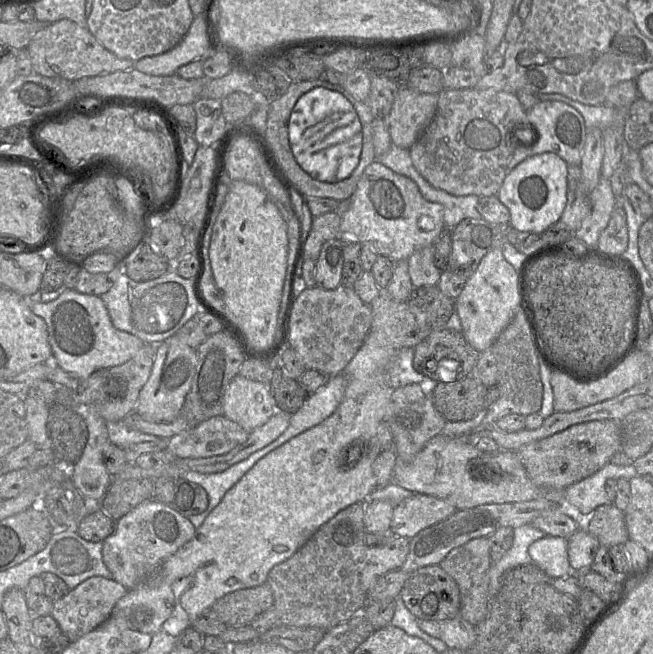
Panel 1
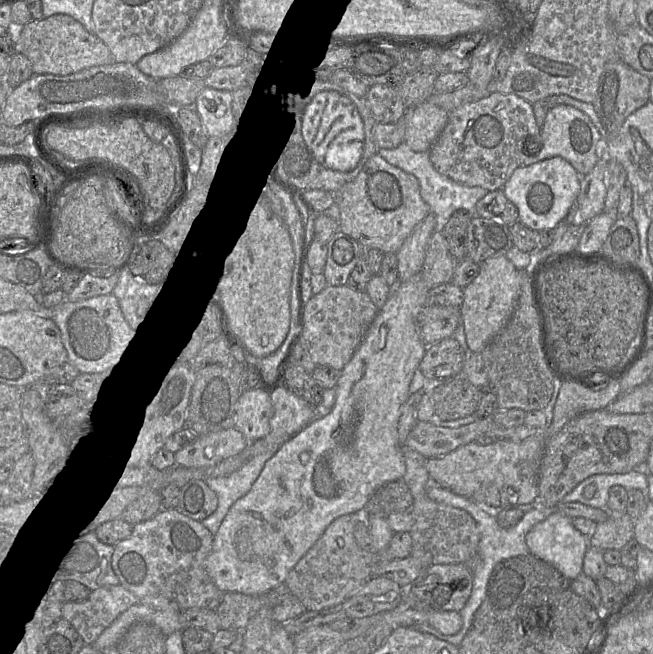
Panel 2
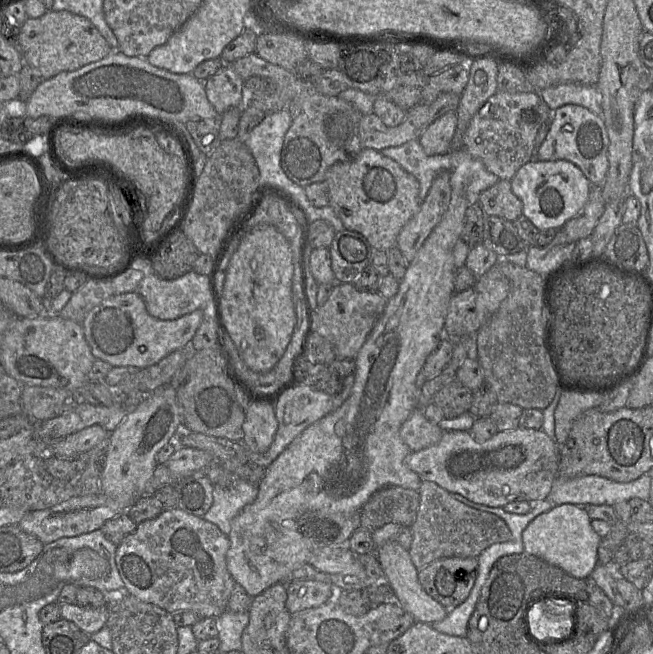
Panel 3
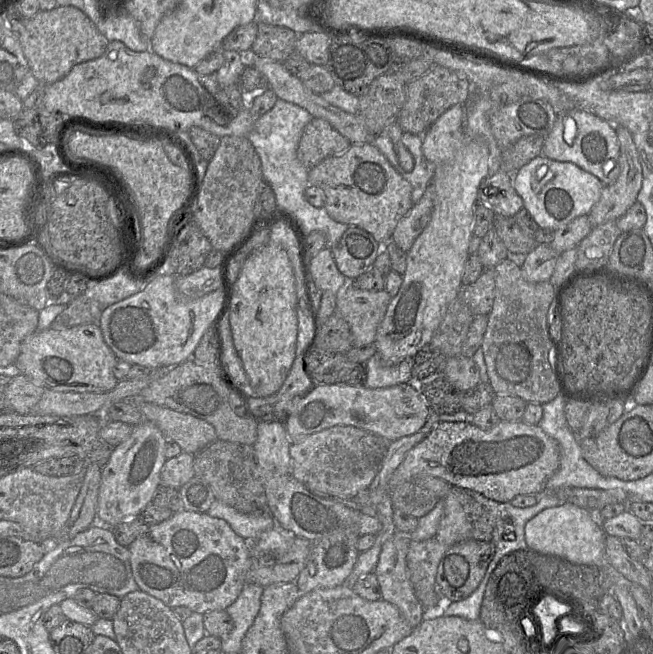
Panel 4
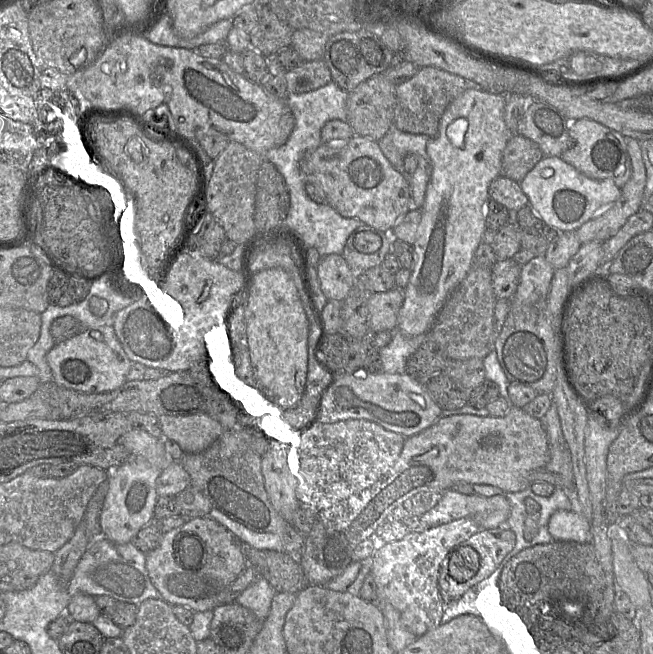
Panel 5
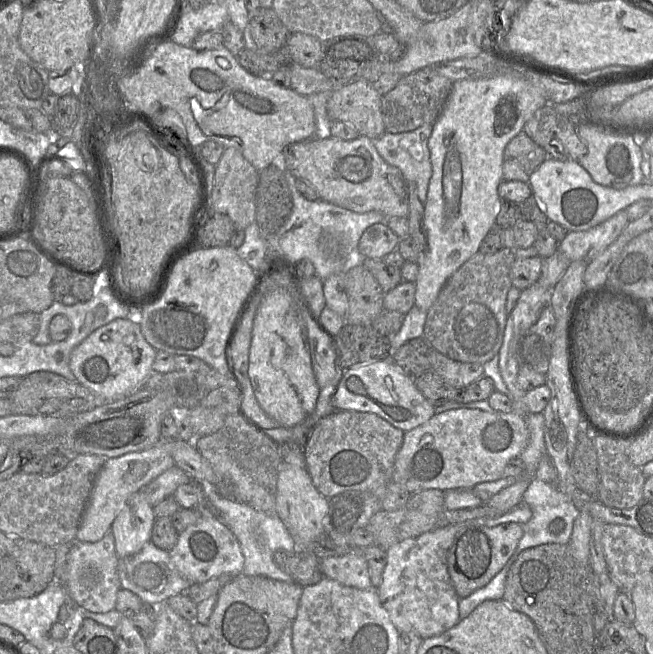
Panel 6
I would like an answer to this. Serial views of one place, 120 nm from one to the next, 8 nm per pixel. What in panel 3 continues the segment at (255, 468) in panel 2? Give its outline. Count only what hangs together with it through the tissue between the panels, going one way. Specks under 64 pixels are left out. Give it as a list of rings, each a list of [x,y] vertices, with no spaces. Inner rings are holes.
[[[236,480],[230,486],[213,486],[213,504],[202,518],[215,524],[224,534],[231,530],[232,520],[258,495],[258,485]]]

